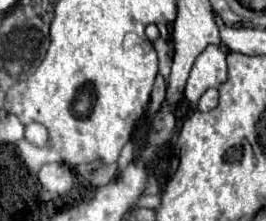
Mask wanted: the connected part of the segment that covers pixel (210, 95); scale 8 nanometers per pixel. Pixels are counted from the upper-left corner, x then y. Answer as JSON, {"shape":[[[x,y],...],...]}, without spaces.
{"shape":[[[207,89],[201,99],[197,101],[197,109],[199,111],[211,111],[213,107],[217,107],[219,103],[219,91],[217,89]]]}

